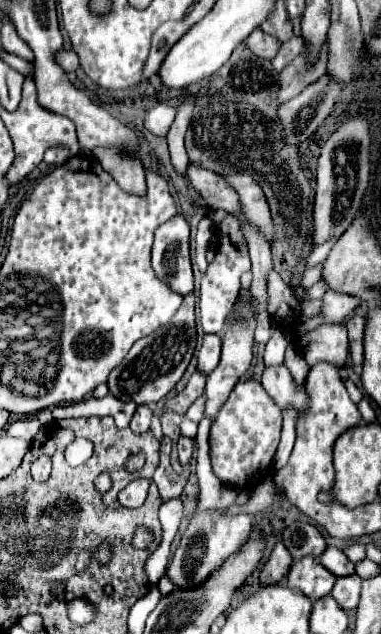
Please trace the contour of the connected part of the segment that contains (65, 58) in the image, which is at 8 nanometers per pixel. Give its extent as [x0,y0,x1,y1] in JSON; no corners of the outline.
[55,48,79,74]

